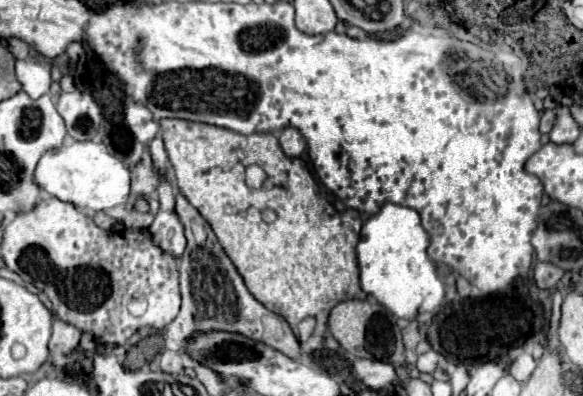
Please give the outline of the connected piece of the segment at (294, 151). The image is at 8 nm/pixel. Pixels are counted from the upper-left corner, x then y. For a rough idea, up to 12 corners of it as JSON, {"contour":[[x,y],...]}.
{"contour":[[292,126],[278,134],[286,156],[306,150],[304,136]]}

